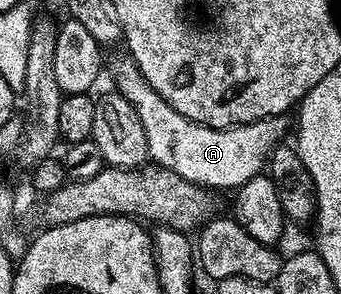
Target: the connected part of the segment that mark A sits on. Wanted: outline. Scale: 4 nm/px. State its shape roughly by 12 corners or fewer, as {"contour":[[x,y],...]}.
{"contour":[[127,51],[107,69],[149,157],[210,191],[266,168],[291,121],[232,129],[188,121]]}

